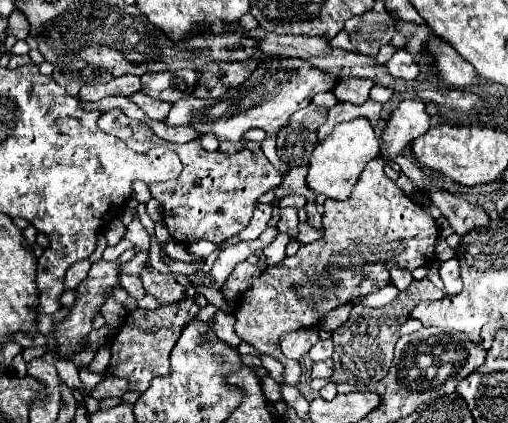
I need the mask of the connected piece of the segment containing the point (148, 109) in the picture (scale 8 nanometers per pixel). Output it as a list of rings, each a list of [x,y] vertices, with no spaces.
[[[139,91],[139,93],[133,93],[133,97],[129,97],[129,101],[133,101],[135,105],[139,105],[139,107],[145,111],[145,115],[147,115],[149,119],[155,119],[155,121],[161,121],[161,119],[167,115],[167,111],[171,109],[169,103],[159,103],[159,101],[155,101],[155,99],[143,95],[141,91]]]

